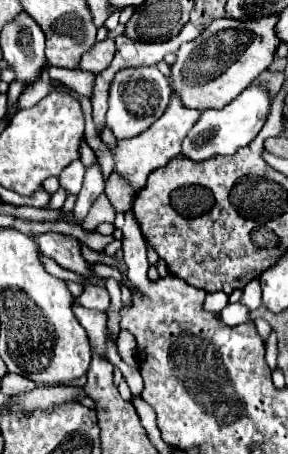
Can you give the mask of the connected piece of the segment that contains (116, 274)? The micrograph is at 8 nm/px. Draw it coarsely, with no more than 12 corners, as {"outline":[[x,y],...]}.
{"outline":[[91,264],[89,270],[101,278],[123,280],[129,288],[129,280],[113,266],[107,264]]}

